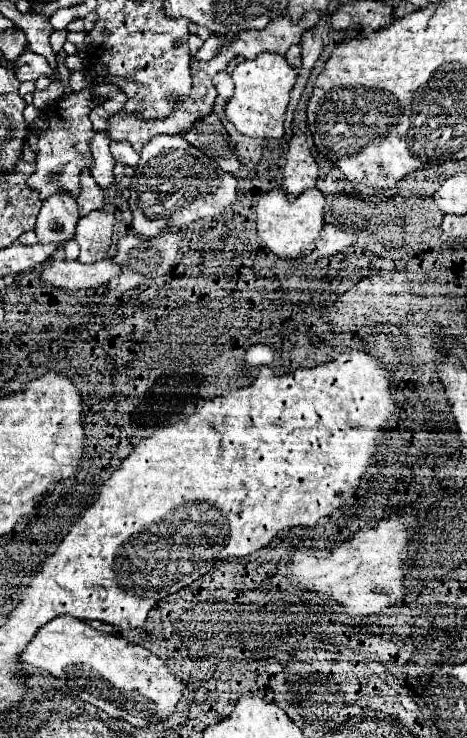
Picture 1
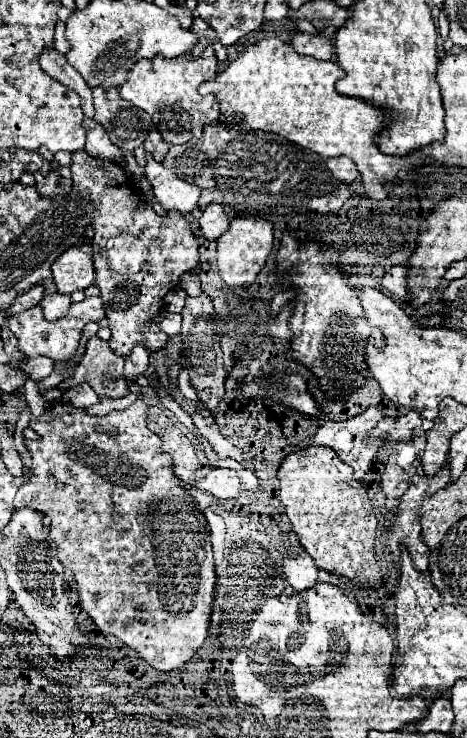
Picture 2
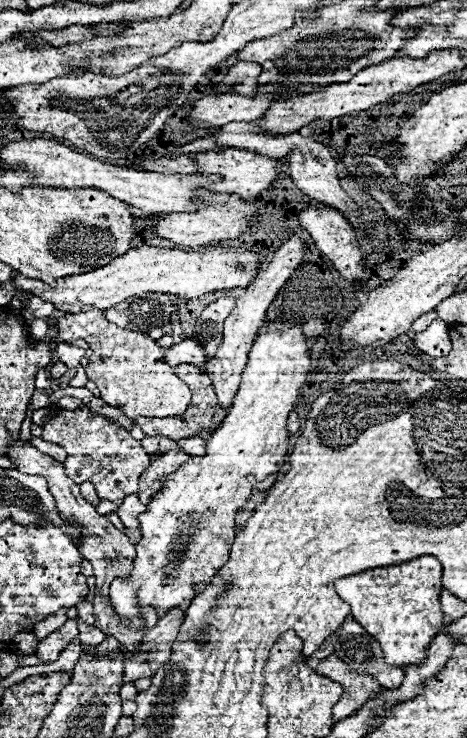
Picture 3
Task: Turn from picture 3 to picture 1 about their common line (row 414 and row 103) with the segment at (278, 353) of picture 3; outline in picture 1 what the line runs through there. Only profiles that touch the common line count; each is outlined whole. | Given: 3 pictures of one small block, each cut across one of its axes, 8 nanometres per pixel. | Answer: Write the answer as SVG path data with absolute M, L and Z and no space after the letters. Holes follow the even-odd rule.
M264 52L256 56L254 60L240 62L234 72L234 94L224 106L226 118L234 124L234 128L244 136L254 138L282 138L284 136L284 112L288 106L290 90L296 82L296 72L292 66L288 66L286 58L282 54Z

